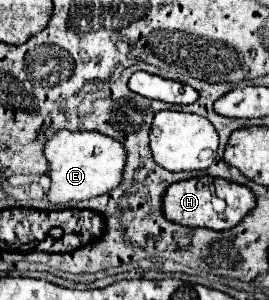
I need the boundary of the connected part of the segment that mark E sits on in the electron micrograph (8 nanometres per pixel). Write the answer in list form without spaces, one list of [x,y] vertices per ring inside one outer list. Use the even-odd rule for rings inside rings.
[[[59,130],[55,132],[43,146],[45,160],[49,164],[47,176],[51,178],[51,186],[45,198],[53,204],[69,202],[69,200],[87,200],[109,192],[119,186],[123,164],[125,164],[125,148],[123,144],[109,140],[99,132],[87,130]]]

